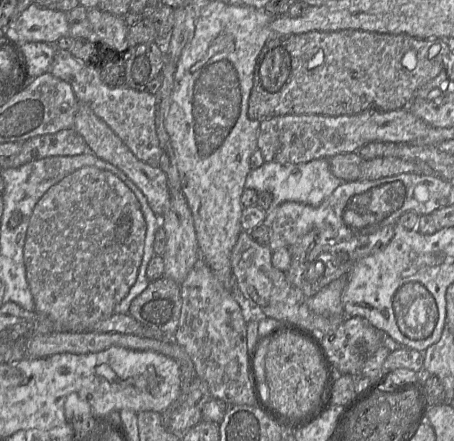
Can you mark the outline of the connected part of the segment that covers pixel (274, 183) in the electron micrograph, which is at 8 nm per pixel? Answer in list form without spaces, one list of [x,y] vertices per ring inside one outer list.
[[[321,158],[300,164],[264,162],[259,168],[251,169],[245,181],[245,189],[270,192],[273,199],[268,209],[276,209],[287,201],[319,206],[342,183],[341,179],[332,174],[328,159]]]

